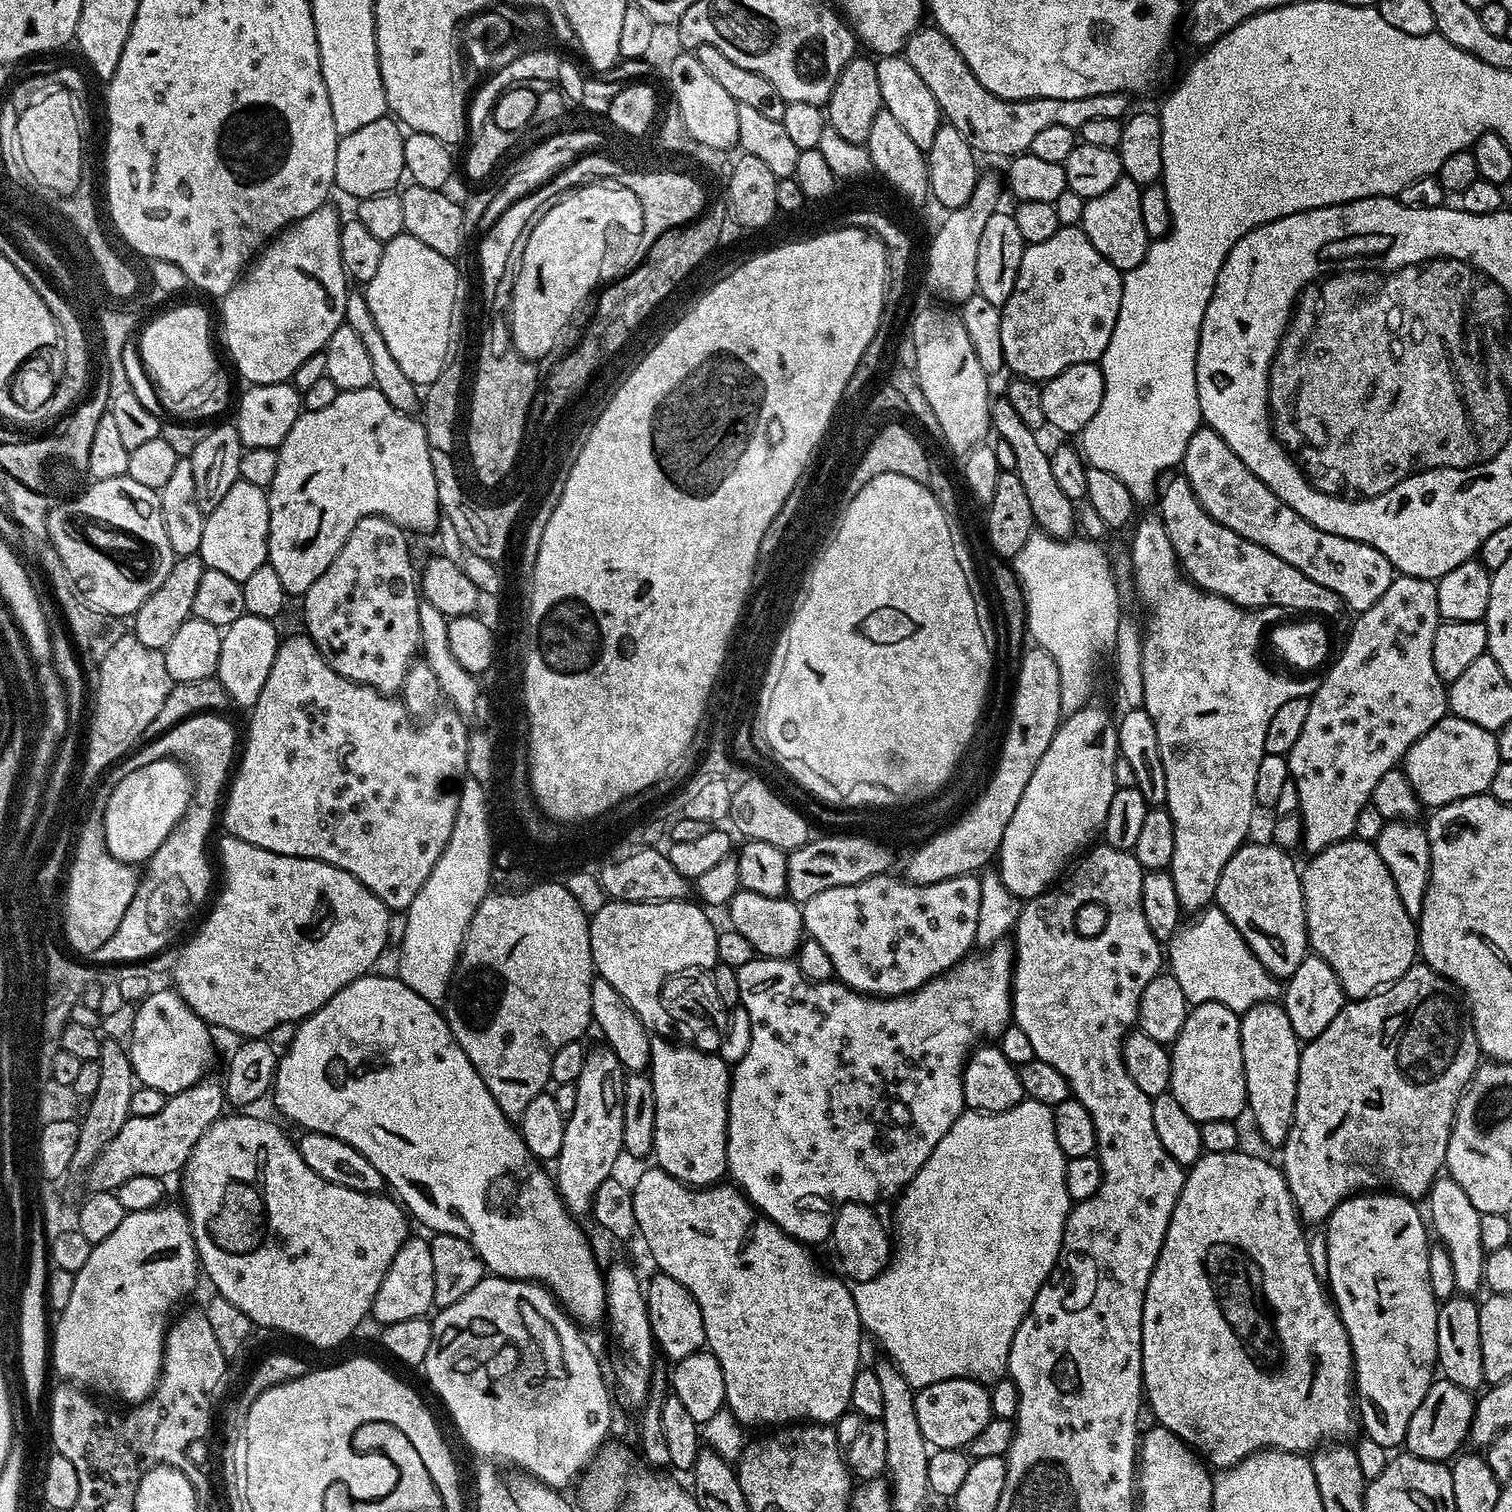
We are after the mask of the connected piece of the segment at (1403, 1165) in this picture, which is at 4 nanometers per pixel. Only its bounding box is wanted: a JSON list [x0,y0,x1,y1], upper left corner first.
[1282,962,1482,1225]

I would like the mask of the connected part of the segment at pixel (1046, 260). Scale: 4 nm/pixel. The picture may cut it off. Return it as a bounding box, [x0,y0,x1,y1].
[1000,226,1124,382]

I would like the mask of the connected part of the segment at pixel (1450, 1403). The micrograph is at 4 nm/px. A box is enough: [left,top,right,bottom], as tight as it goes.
[1403,1378,1474,1461]

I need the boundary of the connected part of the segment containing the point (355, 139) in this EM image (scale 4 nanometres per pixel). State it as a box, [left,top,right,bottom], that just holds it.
[334,114,406,200]

